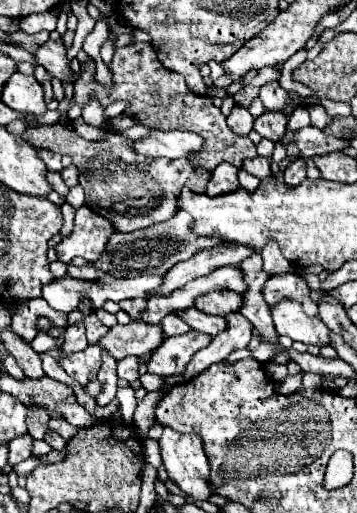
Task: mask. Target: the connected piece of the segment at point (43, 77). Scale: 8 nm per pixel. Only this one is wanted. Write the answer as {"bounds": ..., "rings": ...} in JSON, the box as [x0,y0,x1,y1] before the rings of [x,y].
{"bounds":[35,65,53,103],"rings":[[[37,65],[37,67],[35,67],[35,79],[41,83],[41,87],[43,87],[43,91],[45,91],[45,103],[51,103],[51,99],[53,99],[51,75],[49,75],[41,65]]]}

